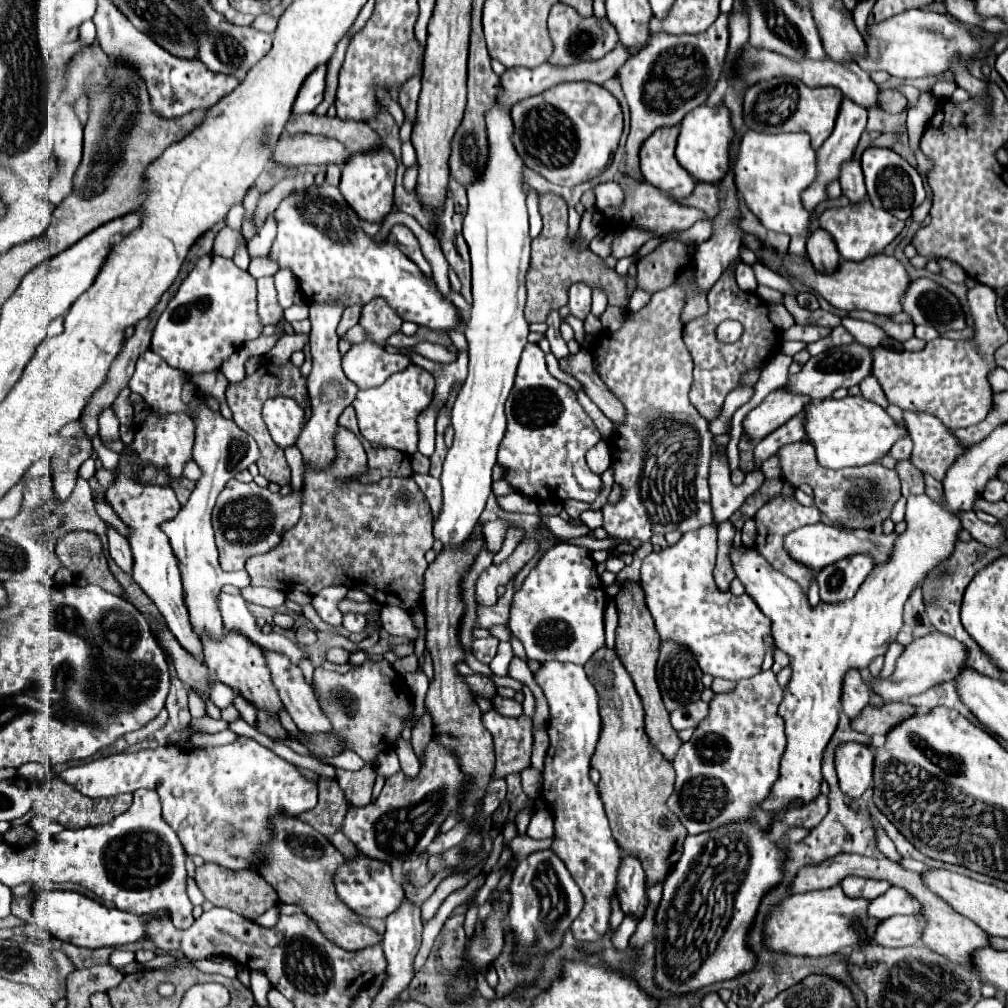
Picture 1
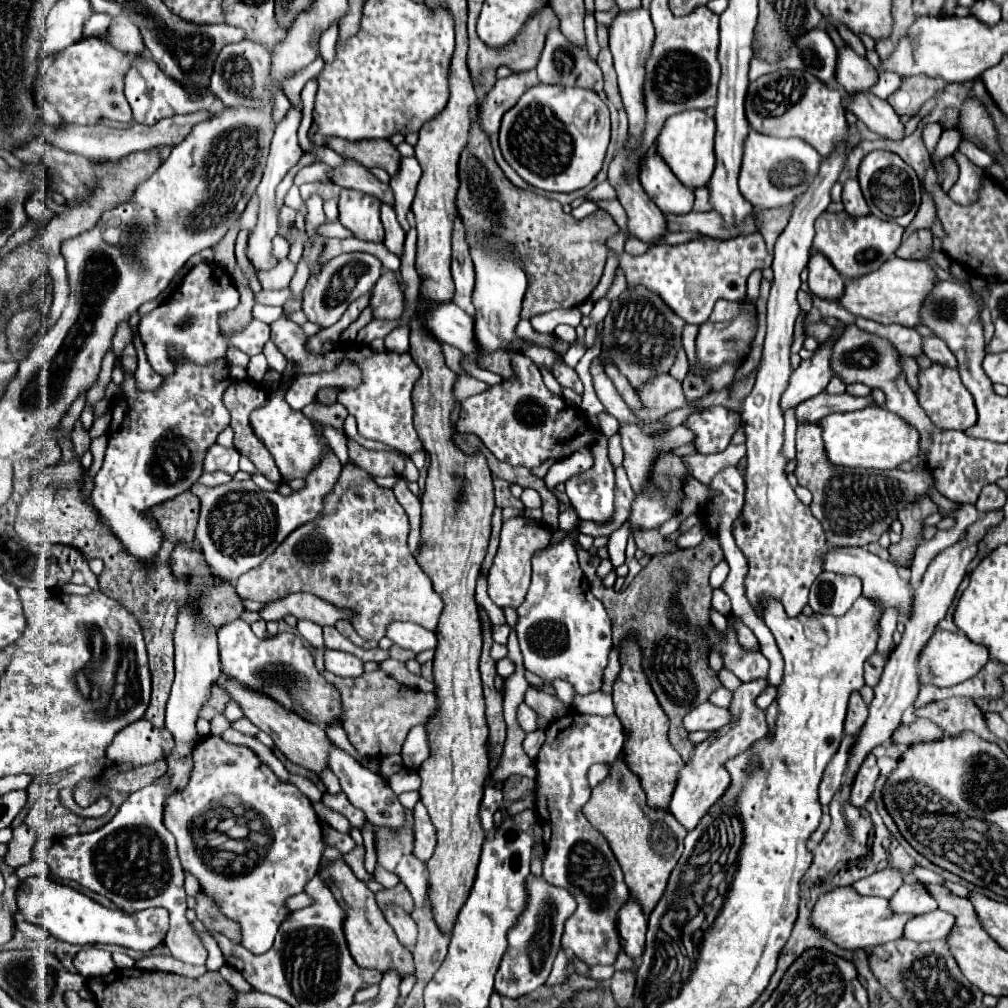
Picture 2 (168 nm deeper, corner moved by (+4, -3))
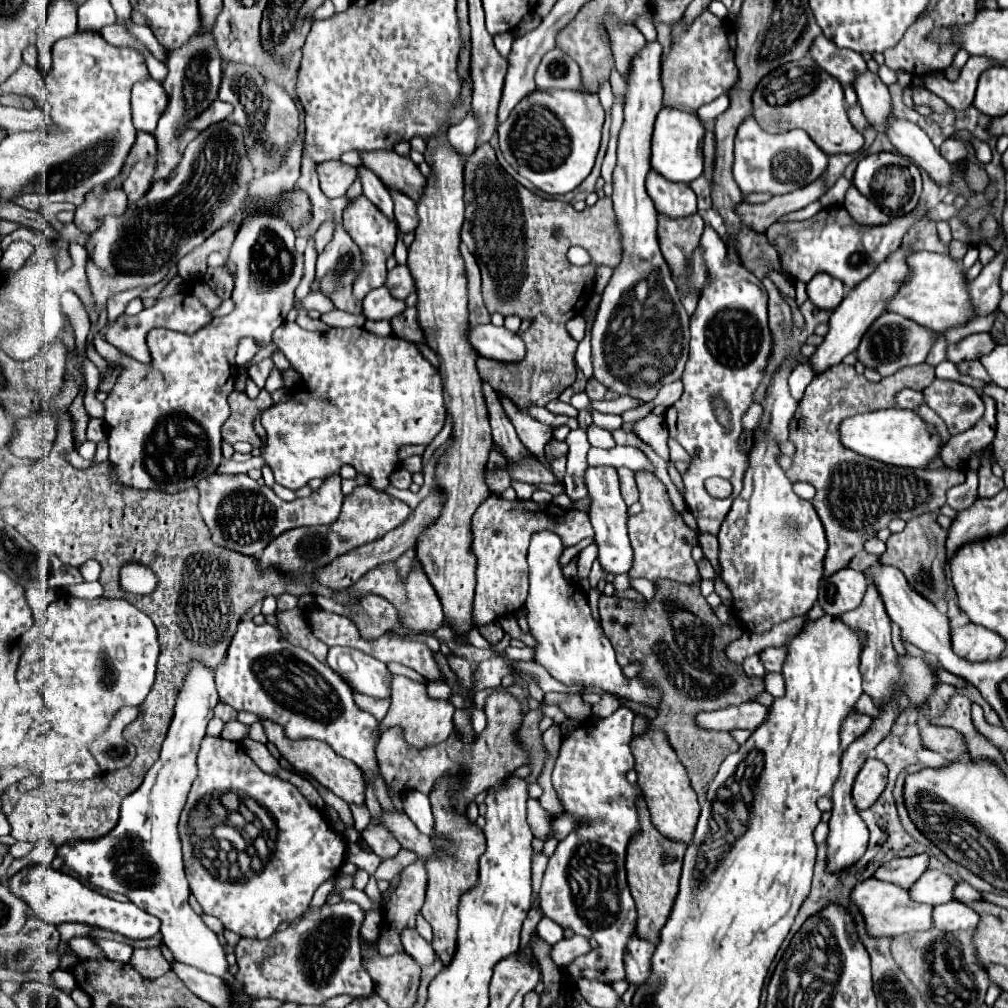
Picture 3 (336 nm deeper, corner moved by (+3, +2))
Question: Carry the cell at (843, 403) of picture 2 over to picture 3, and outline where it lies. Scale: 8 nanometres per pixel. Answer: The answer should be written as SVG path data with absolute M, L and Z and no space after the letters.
M903 389L895 395L895 403L901 409L915 409L919 403L923 403L923 393L913 389Z

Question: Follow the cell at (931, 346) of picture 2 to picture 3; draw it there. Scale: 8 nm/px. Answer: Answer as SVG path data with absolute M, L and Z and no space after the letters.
M975 359L975 361L961 361L961 363L957 363L957 369L959 369L959 373L963 373L963 375L971 375L971 377L975 377L975 379L981 379L981 381L991 383L991 381L989 381L989 375L985 373L983 365L981 365L977 359Z

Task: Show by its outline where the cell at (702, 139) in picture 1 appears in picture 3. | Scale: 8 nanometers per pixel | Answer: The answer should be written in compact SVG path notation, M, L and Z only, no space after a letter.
M663 107L657 115L653 141L651 141L651 169L661 173L669 181L681 181L681 183L691 183L693 179L701 177L705 169L703 137L705 137L705 127L697 113Z

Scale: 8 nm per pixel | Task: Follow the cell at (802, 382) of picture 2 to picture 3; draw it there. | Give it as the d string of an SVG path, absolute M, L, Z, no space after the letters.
M899 247L895 253L889 255L887 261L883 261L867 279L863 279L853 291L849 291L849 295L845 295L845 299L839 303L839 307L831 313L829 319L829 333L823 337L823 343L815 349L815 353L809 357L811 369L819 375L825 373L827 369L839 365L843 361L845 355L853 353L863 337L863 333L869 329L869 325L885 311L885 301L897 291L899 281L905 281L907 275L907 265L905 265L905 257L907 257L909 249Z

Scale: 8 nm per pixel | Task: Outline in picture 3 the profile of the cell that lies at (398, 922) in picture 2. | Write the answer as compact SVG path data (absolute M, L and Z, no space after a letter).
M403 929L401 931L401 943L403 943L403 949L419 963L419 965L429 965L435 957L435 951L431 947L431 943L427 943L419 933L417 929Z

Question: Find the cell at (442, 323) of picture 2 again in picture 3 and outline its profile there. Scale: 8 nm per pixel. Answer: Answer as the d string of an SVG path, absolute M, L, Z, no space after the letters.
M477 325L469 331L469 343L481 357L495 361L517 361L525 355L525 345L517 333L495 325Z

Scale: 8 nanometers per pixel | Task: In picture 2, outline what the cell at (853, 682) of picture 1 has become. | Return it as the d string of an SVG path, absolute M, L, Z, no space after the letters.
M854 692L850 696L850 704L848 704L848 714L846 714L846 722L844 722L844 734L846 736L858 734L858 730L864 726L866 718L868 718L868 706L860 698L860 694Z

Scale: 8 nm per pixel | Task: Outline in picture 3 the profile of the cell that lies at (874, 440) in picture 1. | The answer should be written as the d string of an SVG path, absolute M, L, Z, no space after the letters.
M897 407L847 417L839 425L839 439L847 449L863 457L889 465L911 467L911 469L927 467L927 463L935 459L939 451L939 435L935 433L935 429L923 423L921 417L915 415L913 411L897 409Z

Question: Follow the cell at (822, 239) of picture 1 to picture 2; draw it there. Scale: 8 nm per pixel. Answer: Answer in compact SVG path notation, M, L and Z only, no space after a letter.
M822 254L810 256L808 272L808 286L814 296L828 302L836 302L836 298L840 298L844 292L844 278Z

